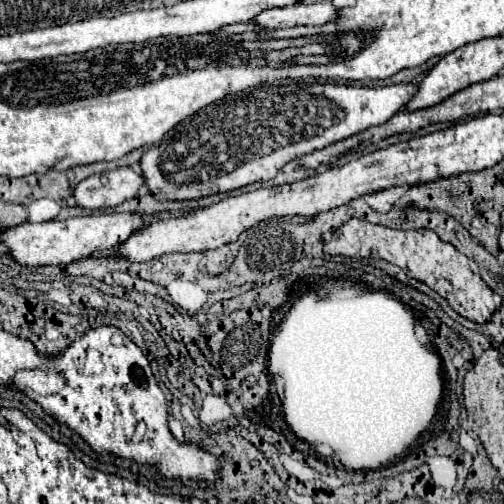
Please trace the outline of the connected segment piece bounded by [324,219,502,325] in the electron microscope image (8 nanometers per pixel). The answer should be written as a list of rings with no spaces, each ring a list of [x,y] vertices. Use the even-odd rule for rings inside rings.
[[[350,219],[340,225],[332,239],[324,245],[324,251],[330,255],[344,255],[344,257],[376,257],[388,263],[398,265],[404,269],[406,275],[426,283],[438,295],[442,295],[448,305],[462,317],[474,323],[488,323],[492,313],[500,307],[502,297],[494,293],[482,279],[478,265],[462,255],[454,245],[444,243],[434,231],[430,229],[410,229],[410,231],[396,231],[384,225],[374,225],[360,219]]]

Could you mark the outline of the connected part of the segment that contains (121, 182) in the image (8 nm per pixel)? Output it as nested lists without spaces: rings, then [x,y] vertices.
[[[118,167],[104,175],[92,175],[76,185],[74,197],[80,207],[104,209],[134,199],[144,187],[144,177],[134,167]]]

